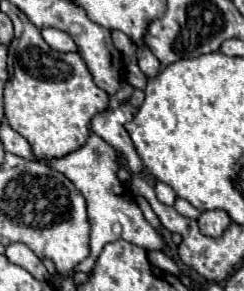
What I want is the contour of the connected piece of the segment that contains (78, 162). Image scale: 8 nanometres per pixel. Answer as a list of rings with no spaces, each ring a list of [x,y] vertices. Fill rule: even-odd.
[[[91,134],[83,148],[67,154],[65,158],[49,160],[47,164],[51,168],[59,170],[61,174],[65,174],[87,200],[87,214],[89,214],[89,222],[91,222],[91,254],[87,260],[83,260],[75,268],[75,272],[79,272],[79,270],[89,272],[93,268],[93,262],[99,258],[103,244],[115,242],[117,236],[135,246],[145,248],[147,252],[153,252],[153,250],[163,252],[167,248],[167,242],[163,240],[163,236],[145,220],[141,208],[135,202],[133,192],[117,180],[117,170],[119,170],[117,154],[103,138]],[[117,224],[119,224],[119,230],[117,230]]]

